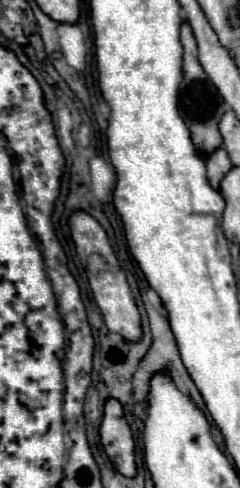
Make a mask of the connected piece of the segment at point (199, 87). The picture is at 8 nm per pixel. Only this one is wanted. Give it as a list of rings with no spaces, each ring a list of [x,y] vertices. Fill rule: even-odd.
[[[188,22],[182,24],[182,34],[180,34],[180,42],[184,46],[184,80],[180,84],[180,116],[186,122],[192,142],[196,146],[196,150],[206,150],[200,152],[202,156],[212,154],[218,146],[222,146],[222,136],[218,132],[218,122],[222,120],[224,114],[224,100],[218,94],[216,86],[208,80],[206,72],[202,70],[200,62],[198,62],[198,48],[196,48],[196,40],[192,34],[192,28],[188,26]]]

